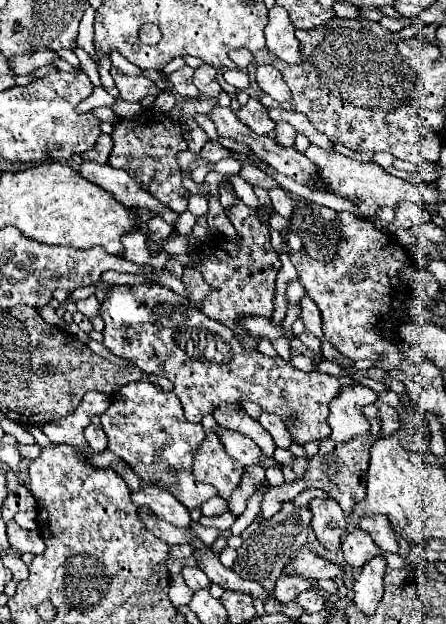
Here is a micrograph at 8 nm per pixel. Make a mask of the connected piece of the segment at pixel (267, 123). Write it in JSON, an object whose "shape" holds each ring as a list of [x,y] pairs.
{"shape":[[[250,99],[248,105],[240,107],[236,111],[236,117],[246,127],[250,127],[250,131],[254,131],[256,135],[268,135],[276,127],[276,123],[268,117],[268,109],[260,101],[254,101],[254,99]]]}

